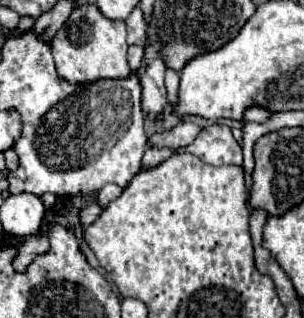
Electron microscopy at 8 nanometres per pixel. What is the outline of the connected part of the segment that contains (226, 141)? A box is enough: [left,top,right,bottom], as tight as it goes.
[175,124,243,166]

